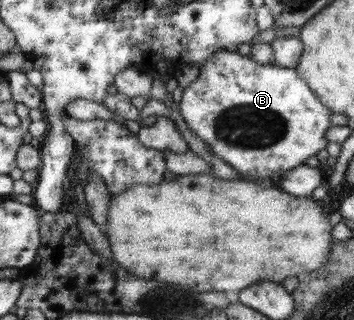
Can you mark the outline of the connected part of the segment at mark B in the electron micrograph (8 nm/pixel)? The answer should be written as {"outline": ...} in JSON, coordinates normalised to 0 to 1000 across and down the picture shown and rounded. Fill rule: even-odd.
{"outline":[[[621,153],[610,163],[571,209],[565,209],[565,231],[551,256],[537,269],[520,275],[520,294],[503,331],[511,363],[525,381],[542,419],[554,419],[576,447],[588,450],[599,466],[605,484],[616,484],[627,500],[636,500],[650,519],[661,522],[686,550],[797,550],[805,538],[822,534],[825,522],[859,516],[859,503],[873,488],[887,488],[910,463],[921,463],[927,441],[921,441],[921,406],[938,394],[932,363],[938,347],[893,303],[893,294],[873,275],[867,256],[842,231],[842,216],[799,213],[791,203],[723,203],[701,169],[681,163],[647,163],[644,156]]]}

